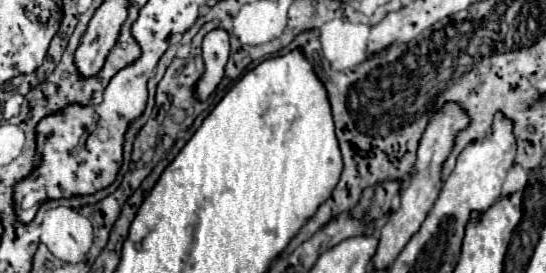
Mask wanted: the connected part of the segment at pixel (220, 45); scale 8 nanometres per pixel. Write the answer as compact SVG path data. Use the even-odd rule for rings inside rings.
M220 28L208 32L202 42L202 58L204 58L206 70L196 84L198 100L206 100L224 78L224 66L228 62L228 54L230 54L228 34Z

